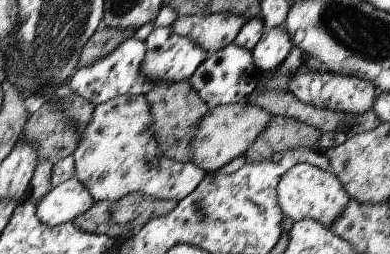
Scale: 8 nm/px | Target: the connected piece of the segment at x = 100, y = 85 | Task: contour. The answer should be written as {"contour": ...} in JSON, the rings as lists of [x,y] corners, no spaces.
{"contour":[[[131,38],[117,47],[117,51],[95,61],[91,67],[81,67],[69,78],[69,87],[79,97],[100,104],[122,95],[139,95],[146,92],[147,82],[141,75],[141,63],[147,51],[144,41]]]}

